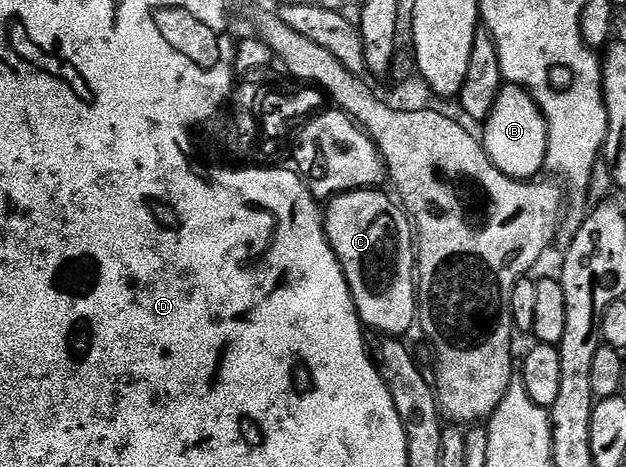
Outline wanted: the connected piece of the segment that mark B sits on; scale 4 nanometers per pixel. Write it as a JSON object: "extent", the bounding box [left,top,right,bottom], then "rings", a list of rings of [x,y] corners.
{"extent":[481,85,547,181],"rings":[[[504,85],[499,88],[499,96],[491,114],[482,124],[481,142],[487,150],[491,164],[510,179],[531,181],[547,162],[547,123],[534,99],[522,87]]]}

